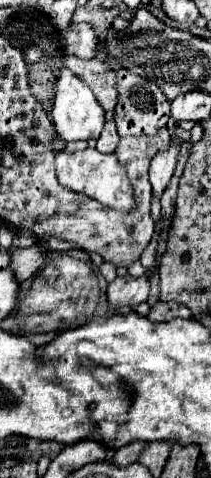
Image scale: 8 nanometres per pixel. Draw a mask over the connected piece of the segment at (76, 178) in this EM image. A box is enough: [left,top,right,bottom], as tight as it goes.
[55,147,135,213]

